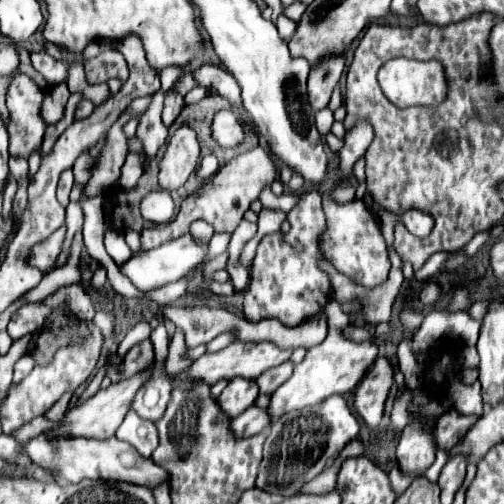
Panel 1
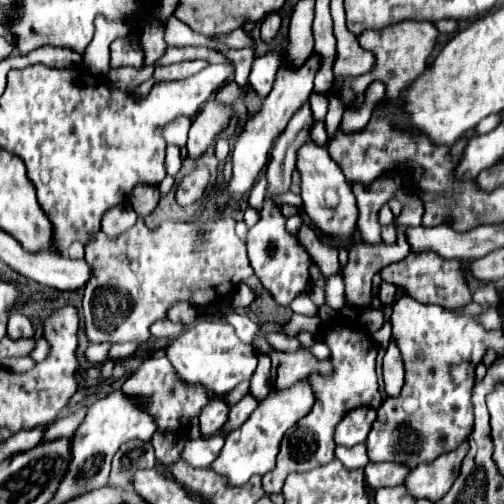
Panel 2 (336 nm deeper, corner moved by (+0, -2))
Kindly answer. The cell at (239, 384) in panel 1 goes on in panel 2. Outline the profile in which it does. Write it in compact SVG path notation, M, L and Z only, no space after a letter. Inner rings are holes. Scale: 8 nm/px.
M212 395L210 403L202 409L202 415L198 417L198 421L200 421L200 433L206 435L206 437L218 433L222 429L222 425L226 423L228 411L230 411L230 407L224 403L224 399Z

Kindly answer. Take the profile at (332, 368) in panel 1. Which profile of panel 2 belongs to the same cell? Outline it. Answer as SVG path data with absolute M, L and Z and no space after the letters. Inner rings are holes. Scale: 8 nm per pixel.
M298 381L290 389L270 391L270 395L252 411L250 419L226 437L220 455L212 461L210 469L222 475L230 487L244 485L252 475L264 475L276 465L276 455L284 433L314 405L314 391L310 391L308 381Z

